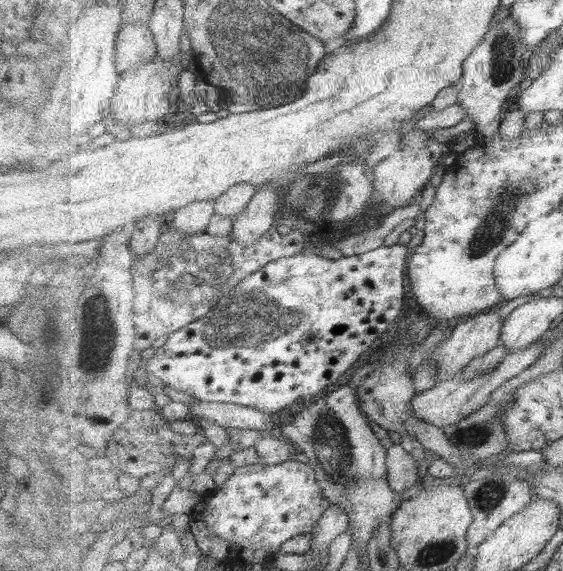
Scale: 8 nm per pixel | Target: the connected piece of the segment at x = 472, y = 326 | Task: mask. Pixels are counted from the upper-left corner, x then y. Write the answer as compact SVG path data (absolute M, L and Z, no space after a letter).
M494 308L487 313L456 323L450 338L445 342L441 342L440 348L432 356L434 364L439 366L437 368L439 369L439 372L437 372L439 381L455 378L455 376L458 376L459 371L463 371L463 368L469 365L471 360L474 360L477 356L484 356L493 348L500 346L506 318L503 318L497 311L497 308Z

